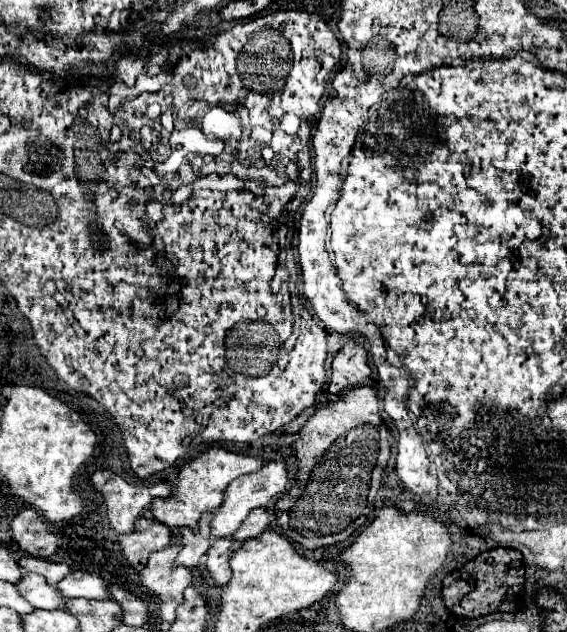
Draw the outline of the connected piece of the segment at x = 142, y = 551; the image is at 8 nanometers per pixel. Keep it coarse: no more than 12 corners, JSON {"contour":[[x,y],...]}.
{"contour":[[154,518],[136,520],[118,536],[126,562],[140,572],[168,546],[172,532]]}

